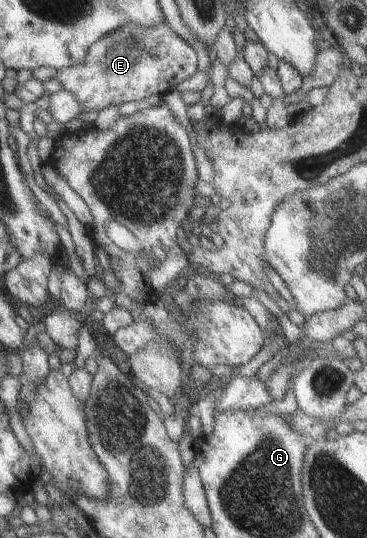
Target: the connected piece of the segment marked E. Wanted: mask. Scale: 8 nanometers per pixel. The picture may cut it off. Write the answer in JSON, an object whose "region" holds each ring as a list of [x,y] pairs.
{"region":[[[164,22],[146,29],[129,23],[96,40],[86,58],[76,67],[63,67],[55,78],[63,89],[74,96],[82,111],[98,110],[107,105],[138,102],[149,95],[163,95],[176,88],[196,70],[195,51]]]}

